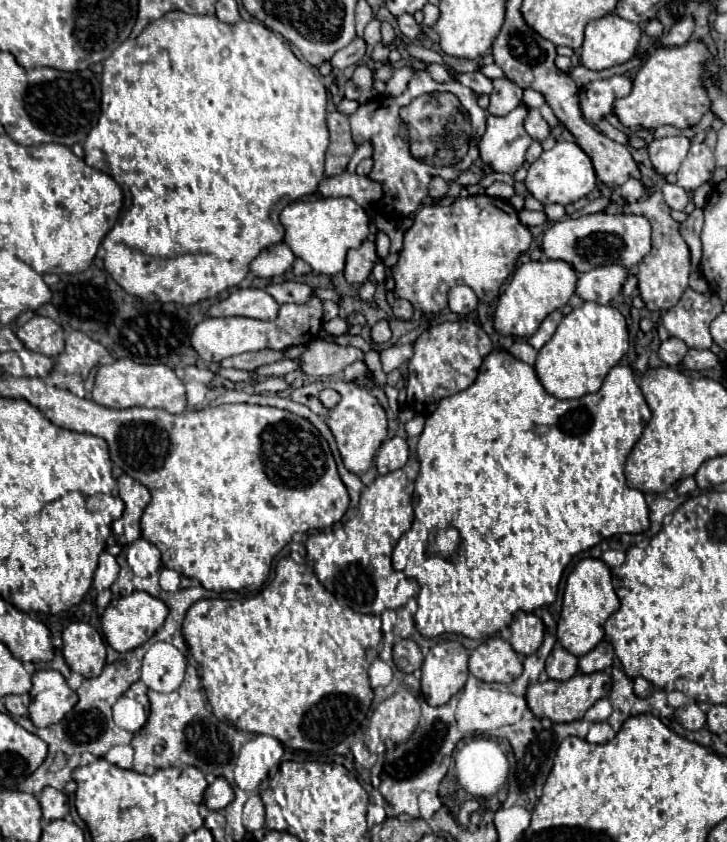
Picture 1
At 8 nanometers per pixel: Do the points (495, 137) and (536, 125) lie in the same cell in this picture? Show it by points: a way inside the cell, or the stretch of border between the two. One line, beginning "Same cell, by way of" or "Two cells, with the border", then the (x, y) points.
Two cells, with the border (528, 108), (528, 115), (525, 117), (524, 126), (525, 131), (527, 131), (527, 133), (534, 140)

